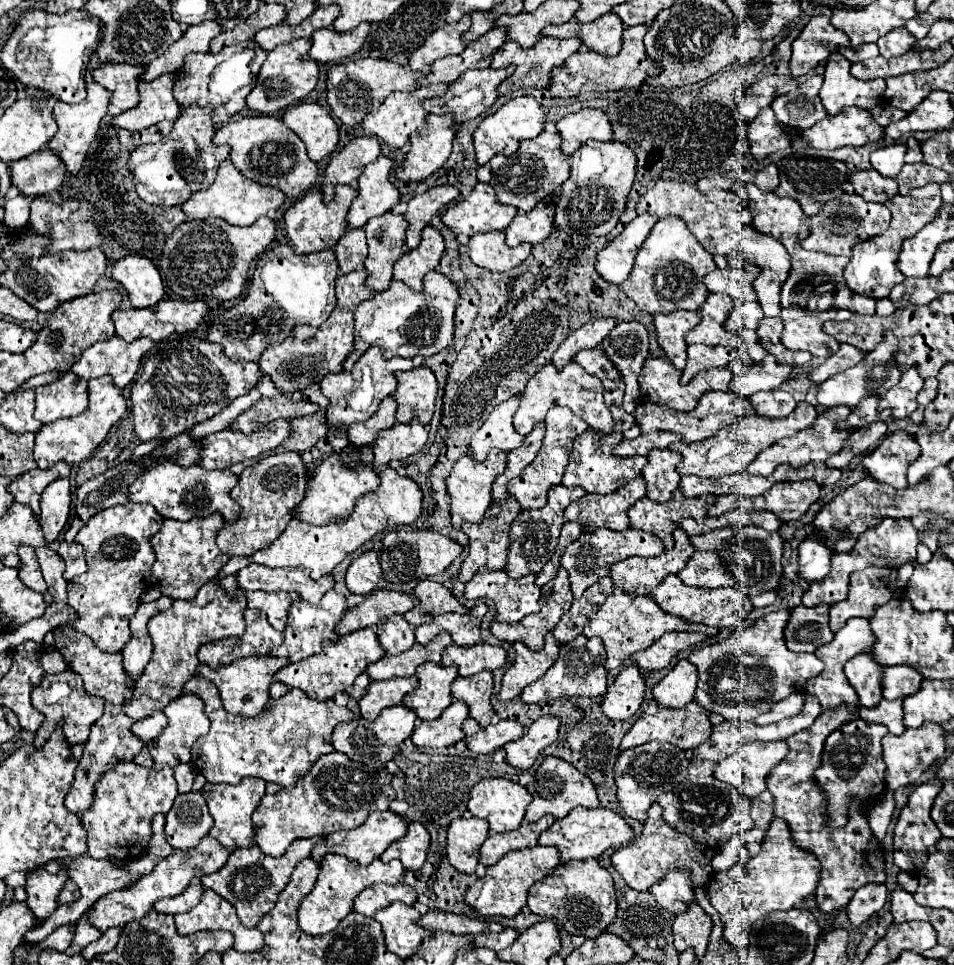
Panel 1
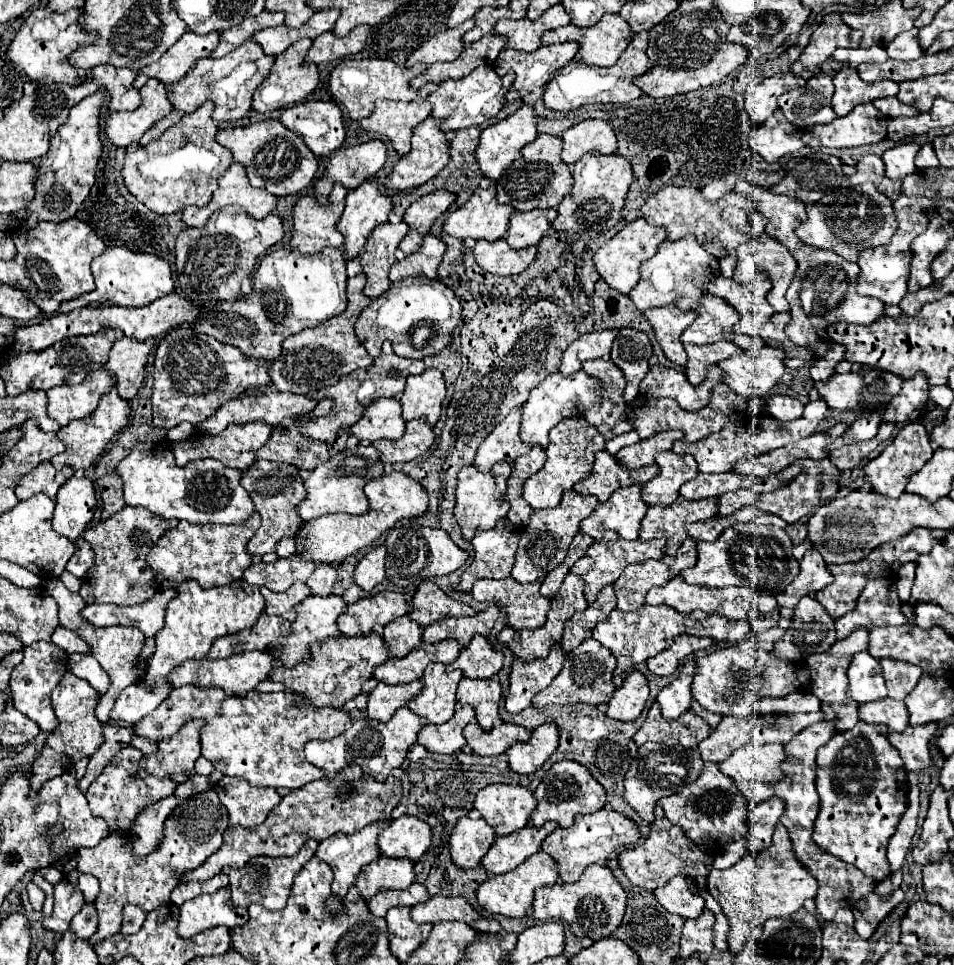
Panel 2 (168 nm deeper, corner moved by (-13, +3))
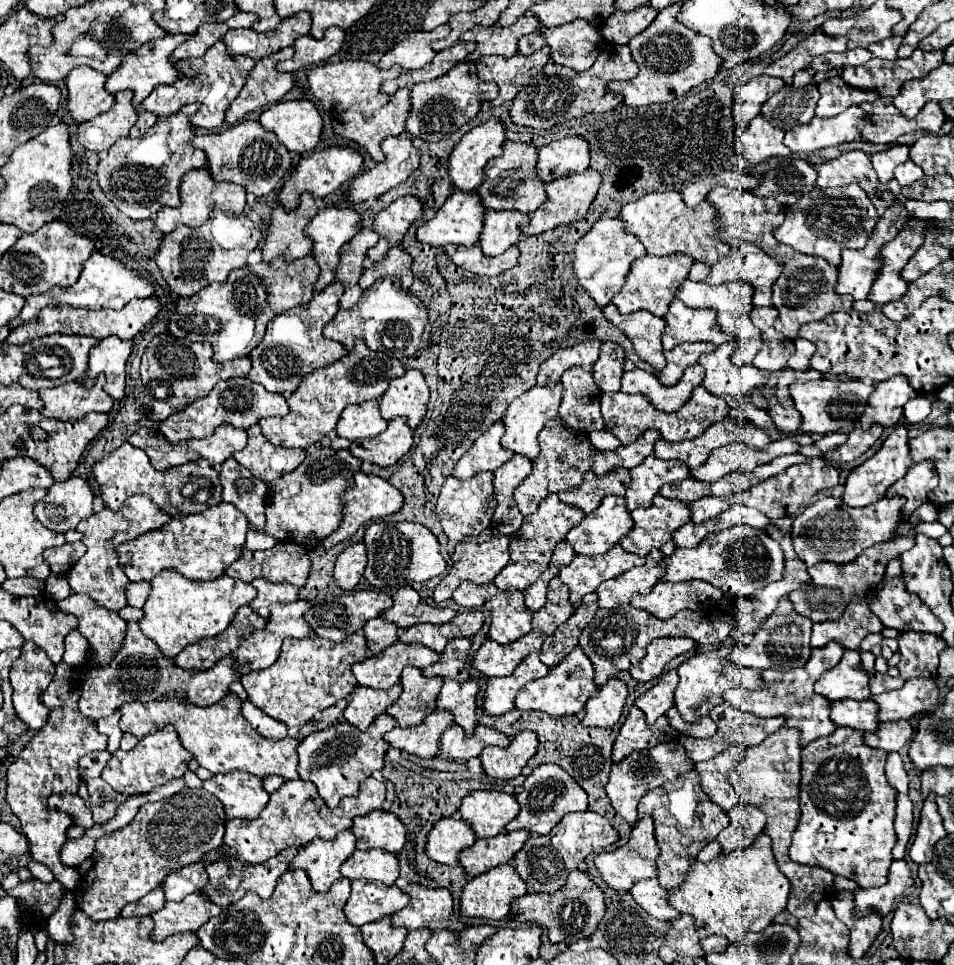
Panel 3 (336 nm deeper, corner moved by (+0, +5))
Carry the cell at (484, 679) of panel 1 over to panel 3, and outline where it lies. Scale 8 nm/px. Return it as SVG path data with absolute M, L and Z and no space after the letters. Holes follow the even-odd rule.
M445 678L443 688L437 696L437 706L453 712L455 722L463 726L467 734L473 734L477 726L477 718L475 718L477 692L479 692L479 684L475 680L467 680L459 684L459 682Z

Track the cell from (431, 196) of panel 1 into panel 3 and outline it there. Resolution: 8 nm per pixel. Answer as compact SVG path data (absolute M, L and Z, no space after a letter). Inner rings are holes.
M403 196L377 214L373 230L381 234L381 242L369 250L371 260L381 260L393 246L399 246L409 226L423 218L423 202L417 196Z

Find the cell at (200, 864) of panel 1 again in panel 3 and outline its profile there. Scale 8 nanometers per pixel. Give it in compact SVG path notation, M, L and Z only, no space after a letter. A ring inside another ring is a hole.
M367 778L359 790L359 796L355 798L343 798L337 808L325 806L325 802L319 798L313 782L309 780L287 780L281 784L279 790L271 794L269 804L255 820L229 820L225 826L223 846L217 850L207 852L201 860L225 860L223 848L235 850L235 860L247 862L247 864L261 864L289 846L305 846L313 838L335 838L339 832L349 830L353 824L353 818L365 816L373 810L381 810L381 804L385 800L387 786L385 782L377 782L375 778Z

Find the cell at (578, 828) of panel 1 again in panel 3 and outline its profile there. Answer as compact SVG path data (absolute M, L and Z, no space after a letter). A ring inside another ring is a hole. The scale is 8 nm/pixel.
M593 810L571 812L561 818L561 822L553 828L553 832L545 836L529 836L523 848L515 854L515 870L527 882L527 886L535 892L557 892L565 886L567 876L593 852L599 848L607 848L619 840L617 830L611 826L607 818Z

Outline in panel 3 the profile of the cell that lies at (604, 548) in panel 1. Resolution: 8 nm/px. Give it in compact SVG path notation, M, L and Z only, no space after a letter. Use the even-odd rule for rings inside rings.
M619 544L599 556L583 556L577 554L571 564L563 566L559 572L559 580L571 592L571 604L577 608L581 598L589 592L595 592L597 586L609 578L617 578L633 566L645 564L645 558L625 552Z

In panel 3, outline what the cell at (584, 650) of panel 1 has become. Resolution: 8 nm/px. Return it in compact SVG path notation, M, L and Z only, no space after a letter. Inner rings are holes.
M581 646L573 648L573 654L563 658L557 666L549 670L549 674L537 682L529 682L515 700L515 706L519 710L541 710L551 716L567 716L567 714L579 714L587 700L597 692L597 686L593 682L595 670L587 654L581 650Z

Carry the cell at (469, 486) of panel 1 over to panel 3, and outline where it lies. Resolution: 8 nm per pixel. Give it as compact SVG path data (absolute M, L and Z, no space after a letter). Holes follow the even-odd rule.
M479 472L469 480L459 480L453 476L445 478L439 500L437 500L437 516L443 526L443 532L449 538L449 546L447 546L449 552L455 550L457 542L461 542L463 536L475 536L491 524L491 516L497 506L491 478L493 478L493 472Z

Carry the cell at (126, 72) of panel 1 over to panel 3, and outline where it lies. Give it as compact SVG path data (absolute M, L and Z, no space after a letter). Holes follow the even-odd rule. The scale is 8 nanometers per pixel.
M77 66L67 76L67 108L77 124L85 120L93 120L97 114L107 112L115 96L105 90L107 76L89 68L89 66Z

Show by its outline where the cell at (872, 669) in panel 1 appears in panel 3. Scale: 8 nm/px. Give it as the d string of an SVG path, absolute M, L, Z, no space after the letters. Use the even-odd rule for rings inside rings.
M845 650L841 662L827 670L817 682L815 692L831 702L837 700L867 700L869 694L869 674L861 666L857 650Z

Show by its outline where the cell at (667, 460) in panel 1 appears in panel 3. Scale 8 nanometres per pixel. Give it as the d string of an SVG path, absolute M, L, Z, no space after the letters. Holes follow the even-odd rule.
M647 456L631 470L631 486L625 494L627 510L649 508L663 484L685 478L689 478L689 468L681 460L659 460L655 456Z

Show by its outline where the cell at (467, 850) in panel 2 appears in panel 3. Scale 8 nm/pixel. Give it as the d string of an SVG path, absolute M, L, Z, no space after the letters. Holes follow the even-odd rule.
M443 818L439 820L433 830L429 832L425 852L431 860L447 866L459 864L459 854L473 846L477 840L475 832L469 828L469 822L455 820L455 818Z

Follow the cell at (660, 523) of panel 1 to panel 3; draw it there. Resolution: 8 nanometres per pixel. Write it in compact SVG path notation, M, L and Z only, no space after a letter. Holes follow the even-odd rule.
M657 494L649 508L633 510L631 518L635 520L635 526L629 536L621 540L621 546L639 556L647 556L653 548L659 548L669 556L675 550L671 532L691 520L691 510L685 502Z

